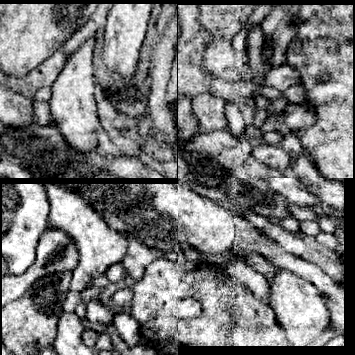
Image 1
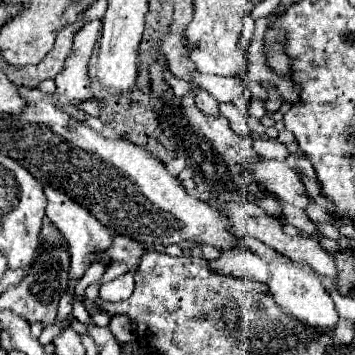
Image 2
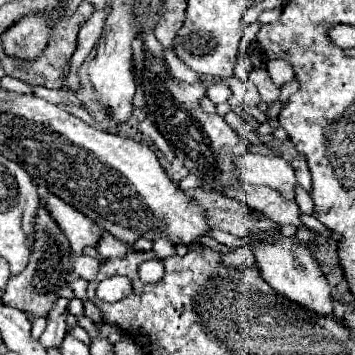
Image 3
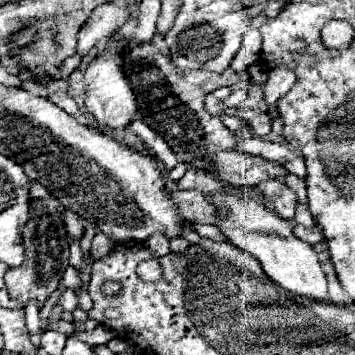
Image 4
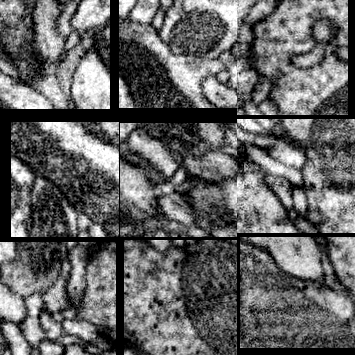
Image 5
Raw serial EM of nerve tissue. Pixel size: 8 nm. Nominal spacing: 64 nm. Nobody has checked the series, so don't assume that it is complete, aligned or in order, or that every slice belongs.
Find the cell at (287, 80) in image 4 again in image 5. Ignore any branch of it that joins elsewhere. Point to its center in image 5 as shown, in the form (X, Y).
(262, 91)

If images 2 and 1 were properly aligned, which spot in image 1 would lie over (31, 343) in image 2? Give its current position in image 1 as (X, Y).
(33, 349)

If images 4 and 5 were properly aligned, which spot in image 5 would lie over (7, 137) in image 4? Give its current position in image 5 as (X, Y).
(17, 140)

